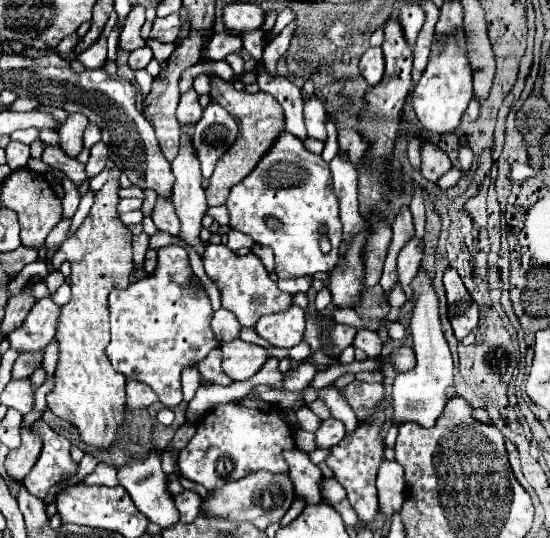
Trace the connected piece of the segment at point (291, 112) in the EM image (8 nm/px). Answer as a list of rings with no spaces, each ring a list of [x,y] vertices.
[[[257,71],[257,83],[259,89],[265,93],[271,93],[283,107],[285,119],[287,119],[287,131],[299,137],[301,141],[307,139],[305,131],[305,121],[303,117],[303,97],[301,89],[293,85],[287,77],[279,73],[269,73],[269,71]]]

